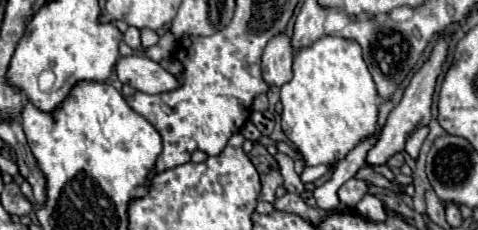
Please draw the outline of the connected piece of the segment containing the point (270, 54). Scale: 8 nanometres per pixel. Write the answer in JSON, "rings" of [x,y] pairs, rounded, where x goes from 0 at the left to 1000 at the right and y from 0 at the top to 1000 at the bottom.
{"rings":[[[586,143],[552,213],[548,239],[548,335],[565,378],[586,378],[611,343],[611,196],[607,170]]]}

